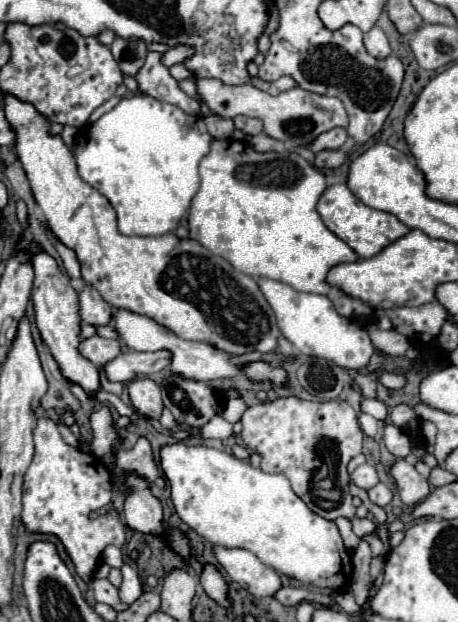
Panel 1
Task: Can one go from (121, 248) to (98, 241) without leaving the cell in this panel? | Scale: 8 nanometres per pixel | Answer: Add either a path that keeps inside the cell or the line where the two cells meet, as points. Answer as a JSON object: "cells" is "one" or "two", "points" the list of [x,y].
{"cells":"one","points":[[110,244]]}

